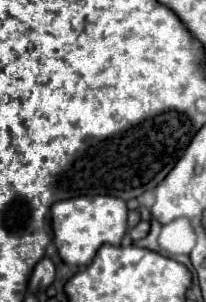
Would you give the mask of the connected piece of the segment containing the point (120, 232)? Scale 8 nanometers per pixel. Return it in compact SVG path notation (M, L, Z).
M84 195L64 199L52 205L52 227L54 227L54 243L58 247L60 257L68 265L90 265L96 257L96 251L104 245L120 245L122 237L128 229L128 209L126 201L112 195Z

